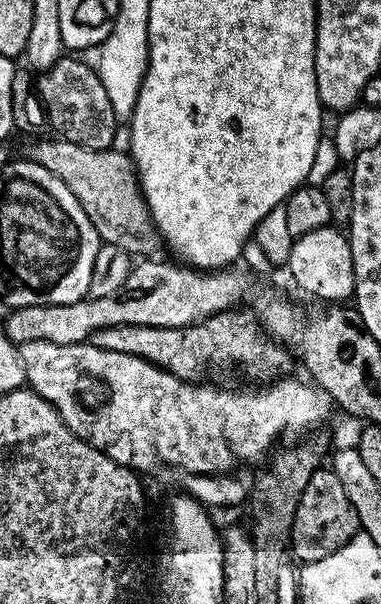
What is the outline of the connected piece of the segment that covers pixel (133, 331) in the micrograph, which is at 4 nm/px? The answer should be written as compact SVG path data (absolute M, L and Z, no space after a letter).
M250 310L218 312L187 328L165 326L105 326L91 335L89 343L97 350L113 350L113 354L133 354L159 368L165 368L177 378L199 382L207 371L227 372L236 368L251 382L274 382L286 377L293 365L293 356L282 344L267 338L263 325Z

